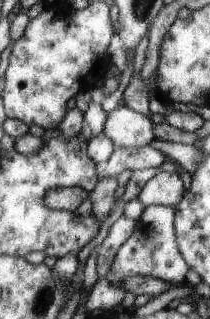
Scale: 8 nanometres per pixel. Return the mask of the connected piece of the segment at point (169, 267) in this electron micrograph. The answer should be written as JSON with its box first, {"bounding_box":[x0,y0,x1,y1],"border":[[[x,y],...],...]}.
{"bounding_box":[105,205,187,287],"border":[[[148,205],[135,220],[134,232],[116,251],[105,279],[116,287],[123,278],[129,276],[156,277],[172,285],[185,283],[187,264],[180,254],[173,229],[173,208],[164,205]]]}

